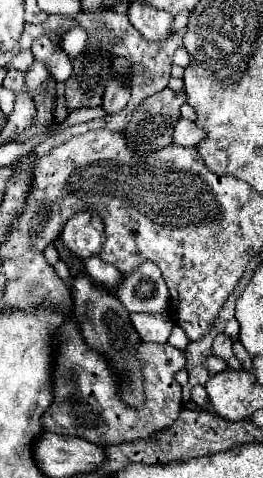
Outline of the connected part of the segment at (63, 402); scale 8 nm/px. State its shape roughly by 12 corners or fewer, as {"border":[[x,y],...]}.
{"border":[[72,320],[54,358],[48,432],[94,444],[148,440],[180,414],[186,358],[140,344],[146,402]]}

